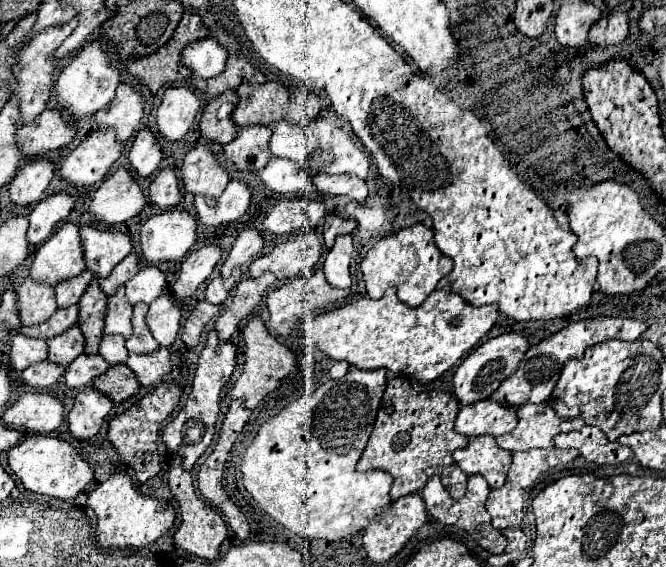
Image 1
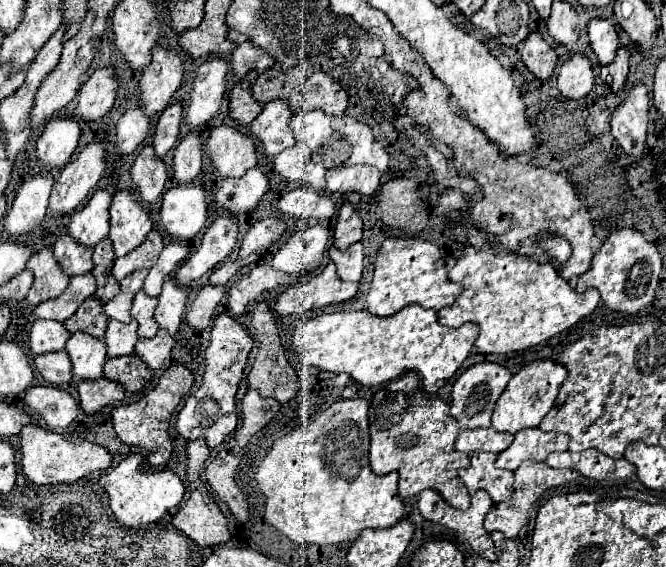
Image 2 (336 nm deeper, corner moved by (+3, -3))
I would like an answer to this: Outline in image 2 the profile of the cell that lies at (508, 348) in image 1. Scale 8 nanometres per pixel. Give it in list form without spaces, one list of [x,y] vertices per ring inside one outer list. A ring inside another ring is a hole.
[[[478,362],[472,364],[470,368],[466,368],[458,380],[452,386],[452,406],[450,406],[450,414],[458,420],[460,428],[488,428],[490,426],[490,418],[492,418],[492,410],[494,404],[498,400],[498,396],[504,392],[508,380],[512,378],[510,370],[506,366],[500,366],[496,362]]]

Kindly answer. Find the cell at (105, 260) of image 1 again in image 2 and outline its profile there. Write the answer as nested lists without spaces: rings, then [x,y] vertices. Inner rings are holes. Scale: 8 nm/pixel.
[[[128,190],[116,192],[110,204],[110,232],[108,232],[116,258],[126,256],[136,246],[140,246],[150,230],[152,230],[150,214],[144,206],[140,206],[134,194]]]

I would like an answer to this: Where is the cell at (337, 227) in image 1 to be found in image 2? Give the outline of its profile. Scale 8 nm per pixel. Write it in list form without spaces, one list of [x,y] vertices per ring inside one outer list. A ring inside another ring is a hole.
[[[342,204],[334,228],[334,246],[344,250],[358,240],[362,240],[362,220],[358,218],[358,214],[352,210],[350,204]]]

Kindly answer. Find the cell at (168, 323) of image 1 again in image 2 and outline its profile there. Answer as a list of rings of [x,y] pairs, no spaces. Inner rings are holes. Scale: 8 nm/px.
[[[166,278],[164,286],[162,286],[162,294],[158,298],[154,320],[158,322],[158,326],[162,330],[166,330],[170,336],[174,336],[178,332],[184,308],[186,308],[186,292],[182,288],[178,288],[172,278]]]

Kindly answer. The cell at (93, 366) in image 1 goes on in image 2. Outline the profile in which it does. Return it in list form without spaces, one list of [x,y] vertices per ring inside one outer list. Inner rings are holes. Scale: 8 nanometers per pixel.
[[[76,332],[66,342],[64,350],[72,360],[72,376],[76,382],[102,378],[102,366],[106,362],[106,348],[102,340]]]

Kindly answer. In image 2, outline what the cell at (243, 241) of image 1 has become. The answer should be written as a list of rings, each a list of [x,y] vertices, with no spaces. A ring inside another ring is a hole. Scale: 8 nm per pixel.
[[[268,218],[252,224],[252,228],[242,238],[238,258],[246,258],[248,254],[258,250],[268,250],[284,234],[284,230],[286,230],[286,224],[276,218]]]

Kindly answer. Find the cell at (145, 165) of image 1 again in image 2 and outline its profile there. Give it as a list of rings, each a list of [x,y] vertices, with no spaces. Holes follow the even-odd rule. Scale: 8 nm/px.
[[[172,104],[160,114],[154,136],[152,136],[152,146],[158,158],[164,158],[164,154],[174,148],[180,132],[180,116],[182,116],[180,104]]]

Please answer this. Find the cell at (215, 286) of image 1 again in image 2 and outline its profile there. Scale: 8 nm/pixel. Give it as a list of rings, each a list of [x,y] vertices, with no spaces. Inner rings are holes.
[[[227,259],[217,266],[213,271],[212,274],[210,274],[209,277],[209,284],[212,286],[216,286],[216,284],[226,284],[241,268],[239,266],[239,259],[234,260],[228,260]]]

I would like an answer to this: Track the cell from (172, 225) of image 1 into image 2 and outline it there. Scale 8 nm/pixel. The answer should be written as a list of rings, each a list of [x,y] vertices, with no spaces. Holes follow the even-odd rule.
[[[174,186],[162,196],[158,226],[178,242],[190,242],[206,222],[206,196],[200,186]]]

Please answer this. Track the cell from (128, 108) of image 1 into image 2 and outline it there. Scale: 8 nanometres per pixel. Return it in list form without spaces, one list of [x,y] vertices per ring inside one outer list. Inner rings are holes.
[[[152,48],[152,62],[138,82],[138,102],[148,116],[162,112],[182,84],[184,66],[176,50]]]

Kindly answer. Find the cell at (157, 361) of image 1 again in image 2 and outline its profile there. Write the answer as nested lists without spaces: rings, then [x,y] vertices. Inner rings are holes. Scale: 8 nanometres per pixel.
[[[158,330],[158,334],[156,334],[154,338],[138,340],[134,354],[140,356],[142,362],[144,362],[150,370],[158,370],[158,368],[170,358],[172,346],[174,346],[174,338],[168,336],[166,330]]]

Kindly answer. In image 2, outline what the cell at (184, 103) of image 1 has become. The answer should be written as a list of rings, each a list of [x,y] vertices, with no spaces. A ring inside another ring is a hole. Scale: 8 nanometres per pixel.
[[[220,58],[208,60],[198,68],[188,100],[186,124],[198,128],[212,120],[226,92],[226,74],[228,74],[228,64]]]

